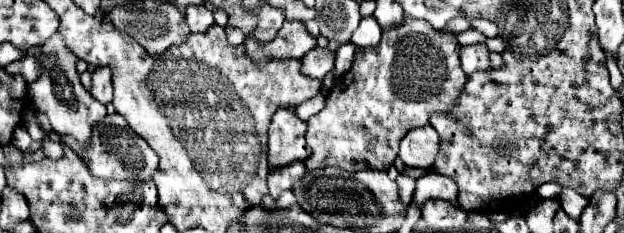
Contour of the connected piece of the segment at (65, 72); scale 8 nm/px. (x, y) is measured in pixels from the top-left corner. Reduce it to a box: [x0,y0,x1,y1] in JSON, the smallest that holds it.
[30,32,106,142]

